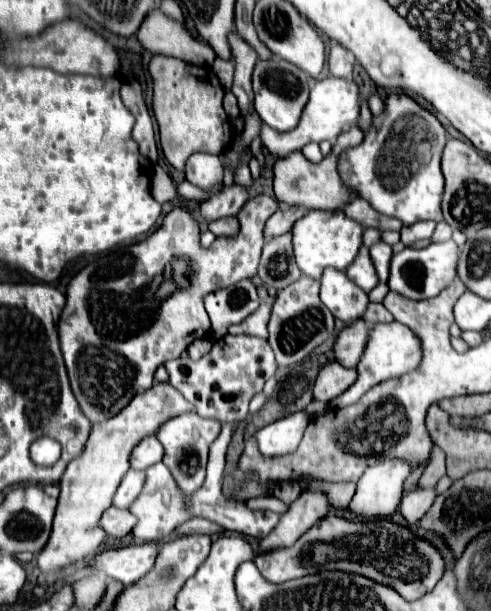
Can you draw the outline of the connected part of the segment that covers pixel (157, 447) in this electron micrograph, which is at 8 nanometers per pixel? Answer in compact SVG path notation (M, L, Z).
M148 436L144 438L134 450L132 450L132 456L130 456L130 466L134 470L146 470L150 468L152 464L160 462L162 460L162 444L158 442L156 436Z

